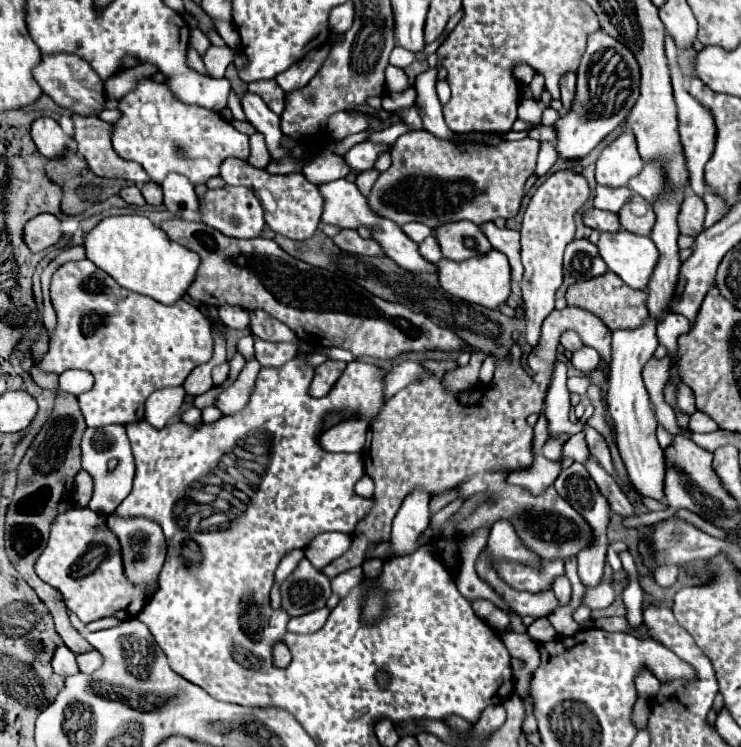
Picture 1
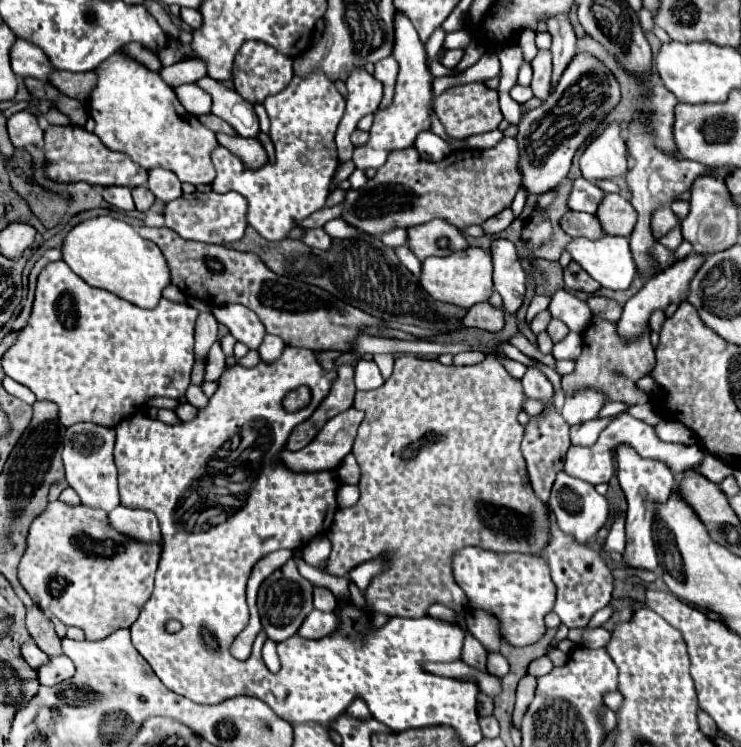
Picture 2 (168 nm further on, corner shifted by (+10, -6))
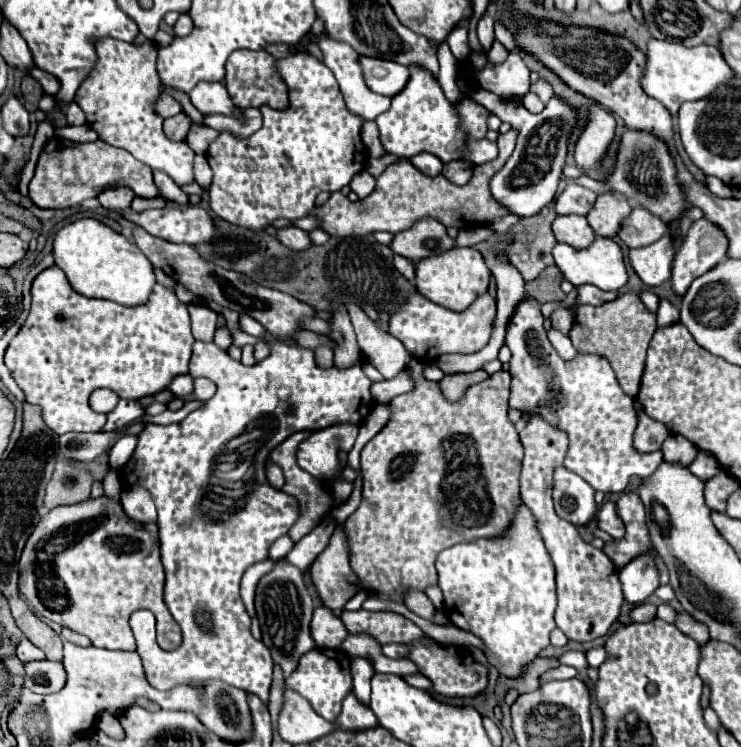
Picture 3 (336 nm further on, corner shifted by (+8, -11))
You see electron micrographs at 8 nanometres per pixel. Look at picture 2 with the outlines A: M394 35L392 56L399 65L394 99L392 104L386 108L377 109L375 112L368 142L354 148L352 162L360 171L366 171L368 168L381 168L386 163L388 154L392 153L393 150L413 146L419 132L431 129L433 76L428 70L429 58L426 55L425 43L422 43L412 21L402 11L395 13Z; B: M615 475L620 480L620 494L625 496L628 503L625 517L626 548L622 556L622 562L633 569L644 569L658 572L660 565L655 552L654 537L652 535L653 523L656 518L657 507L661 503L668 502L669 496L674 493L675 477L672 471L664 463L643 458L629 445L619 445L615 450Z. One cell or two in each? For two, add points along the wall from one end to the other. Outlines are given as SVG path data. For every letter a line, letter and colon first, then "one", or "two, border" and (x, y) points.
A: one
B: one

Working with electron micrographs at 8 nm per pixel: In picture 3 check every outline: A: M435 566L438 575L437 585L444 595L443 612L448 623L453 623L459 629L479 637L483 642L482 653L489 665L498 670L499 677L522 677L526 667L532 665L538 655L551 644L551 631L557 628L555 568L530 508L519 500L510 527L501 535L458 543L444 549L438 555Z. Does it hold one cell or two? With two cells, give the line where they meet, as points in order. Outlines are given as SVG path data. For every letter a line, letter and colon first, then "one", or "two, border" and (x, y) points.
A: one

